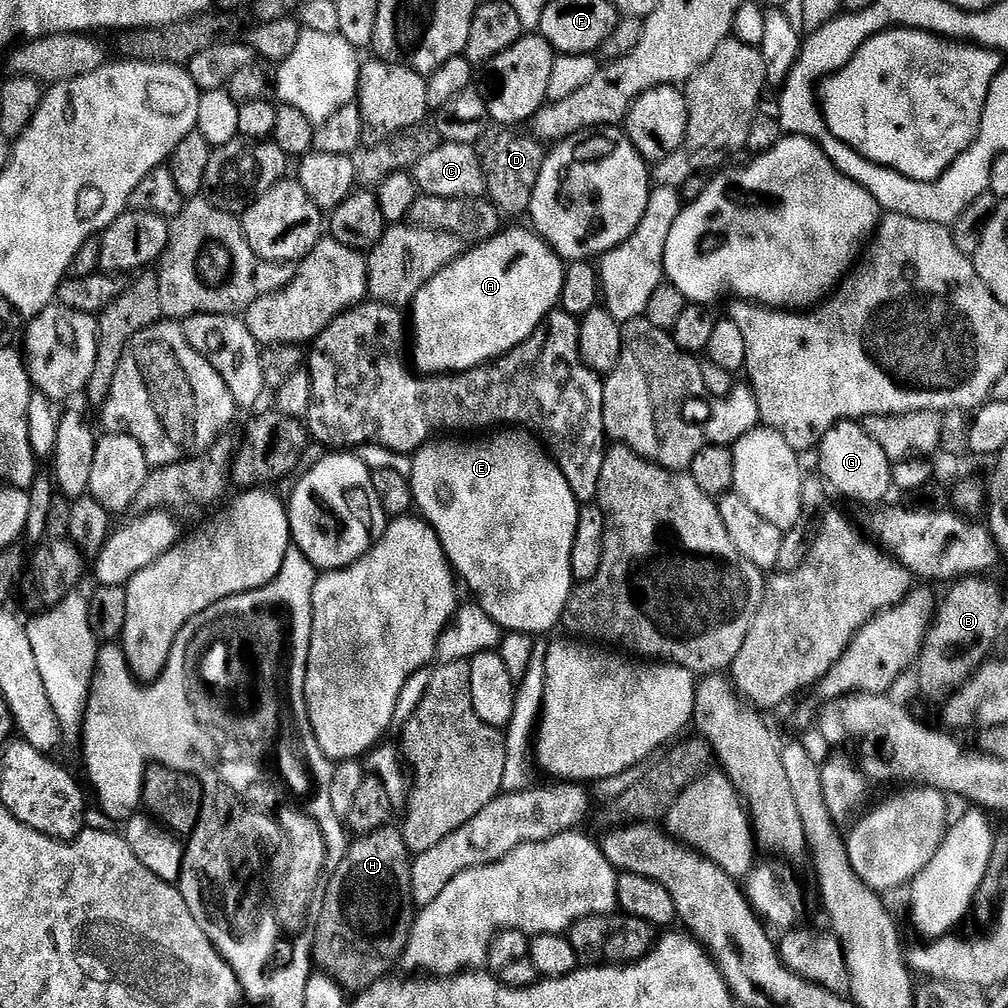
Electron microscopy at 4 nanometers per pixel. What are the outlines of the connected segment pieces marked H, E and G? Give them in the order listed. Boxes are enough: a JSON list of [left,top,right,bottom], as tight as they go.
[[314,826,417,994],[411,430,581,634],[818,420,893,505]]

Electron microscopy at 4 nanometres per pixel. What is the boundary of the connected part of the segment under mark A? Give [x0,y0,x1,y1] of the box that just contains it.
[410,228,566,374]

